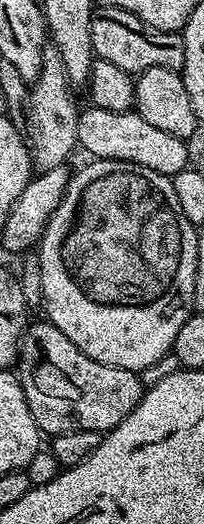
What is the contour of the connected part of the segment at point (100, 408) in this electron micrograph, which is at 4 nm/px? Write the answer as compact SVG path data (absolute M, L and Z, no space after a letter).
M46 320L32 321L23 331L23 339L19 345L17 373L21 388L25 392L25 400L29 404L29 412L33 412L33 420L40 431L47 436L74 430L100 432L111 430L117 424L121 424L121 420L125 420L125 416L129 416L133 408L137 408L137 404L143 399L145 393L143 381L140 380L136 371L101 364L85 356L85 352L78 350L73 340L65 336L65 332L61 332L52 322Z

